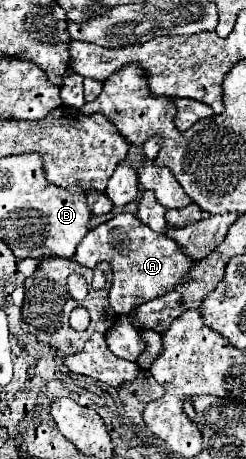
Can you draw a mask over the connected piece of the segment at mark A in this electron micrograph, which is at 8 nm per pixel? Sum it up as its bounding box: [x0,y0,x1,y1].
[74,212,194,314]

